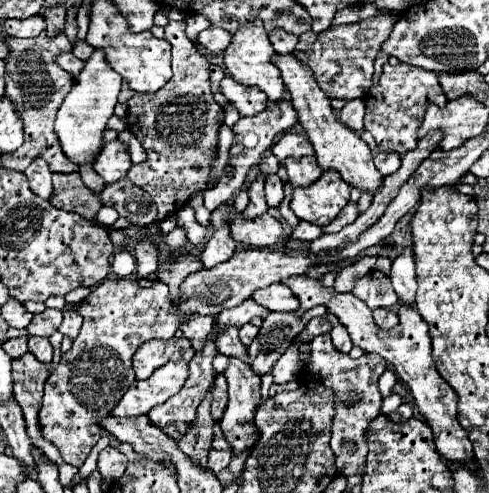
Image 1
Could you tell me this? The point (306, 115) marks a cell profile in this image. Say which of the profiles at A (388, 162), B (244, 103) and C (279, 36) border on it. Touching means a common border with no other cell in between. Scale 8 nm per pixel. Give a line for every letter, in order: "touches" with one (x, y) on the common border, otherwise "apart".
A: touches (375, 166)
B: apart
C: touches (284, 54)

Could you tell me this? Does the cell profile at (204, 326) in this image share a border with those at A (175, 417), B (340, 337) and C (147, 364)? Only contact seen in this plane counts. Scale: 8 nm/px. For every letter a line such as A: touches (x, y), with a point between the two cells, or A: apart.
A: touches (206, 340)
B: apart
C: touches (190, 343)

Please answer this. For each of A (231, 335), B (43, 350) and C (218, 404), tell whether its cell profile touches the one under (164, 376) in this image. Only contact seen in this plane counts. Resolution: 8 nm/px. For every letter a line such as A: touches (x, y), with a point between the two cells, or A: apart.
A: apart
B: apart
C: apart

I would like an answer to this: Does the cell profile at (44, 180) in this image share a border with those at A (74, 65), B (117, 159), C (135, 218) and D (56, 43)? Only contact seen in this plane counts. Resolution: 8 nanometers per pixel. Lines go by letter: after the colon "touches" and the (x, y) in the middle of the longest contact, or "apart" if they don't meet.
A: apart
B: apart
C: apart
D: touches (42, 159)

